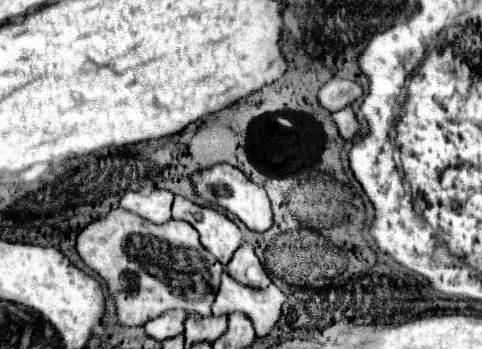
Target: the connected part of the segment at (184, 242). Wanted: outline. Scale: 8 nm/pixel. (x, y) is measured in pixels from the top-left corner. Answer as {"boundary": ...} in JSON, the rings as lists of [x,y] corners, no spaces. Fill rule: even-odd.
{"boundary":[[[115,208],[105,218],[85,226],[77,236],[75,248],[79,258],[105,280],[107,292],[115,298],[117,322],[123,326],[143,326],[171,308],[195,310],[203,316],[211,312],[223,266],[201,246],[199,234],[189,222],[153,224]]]}

